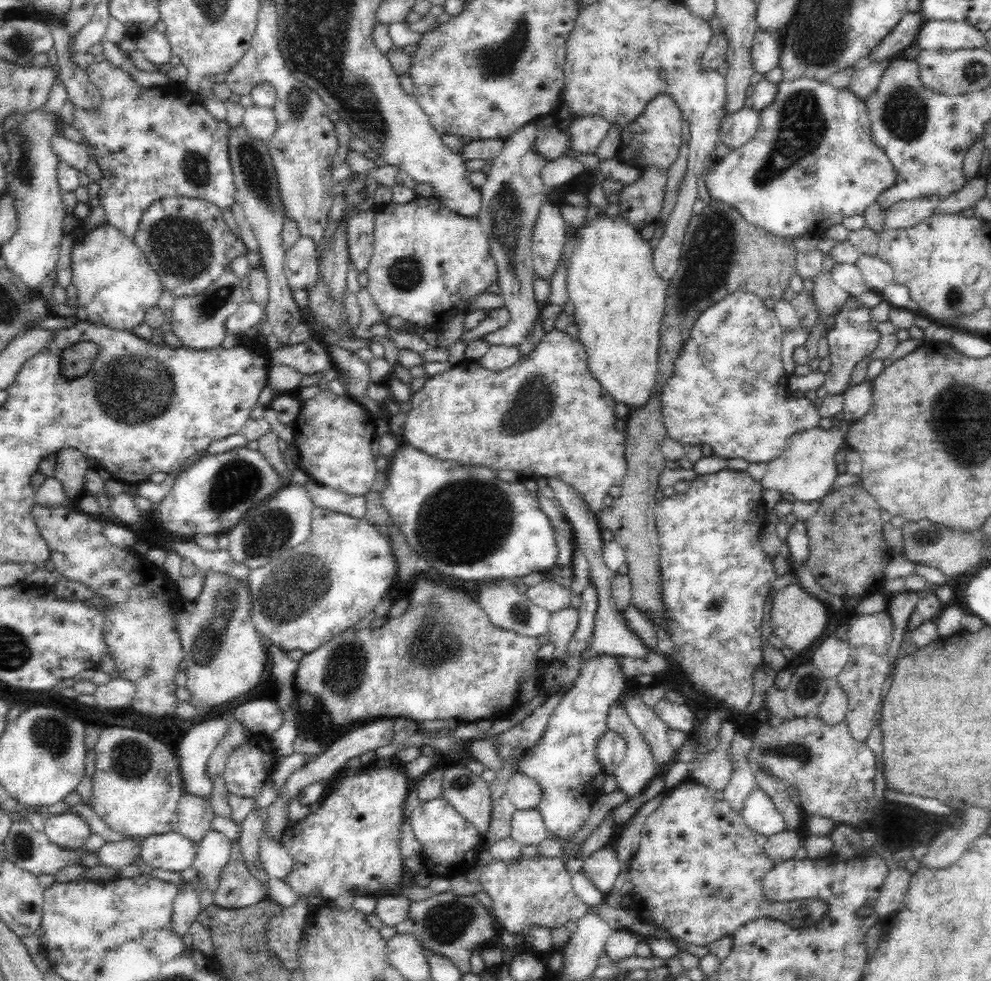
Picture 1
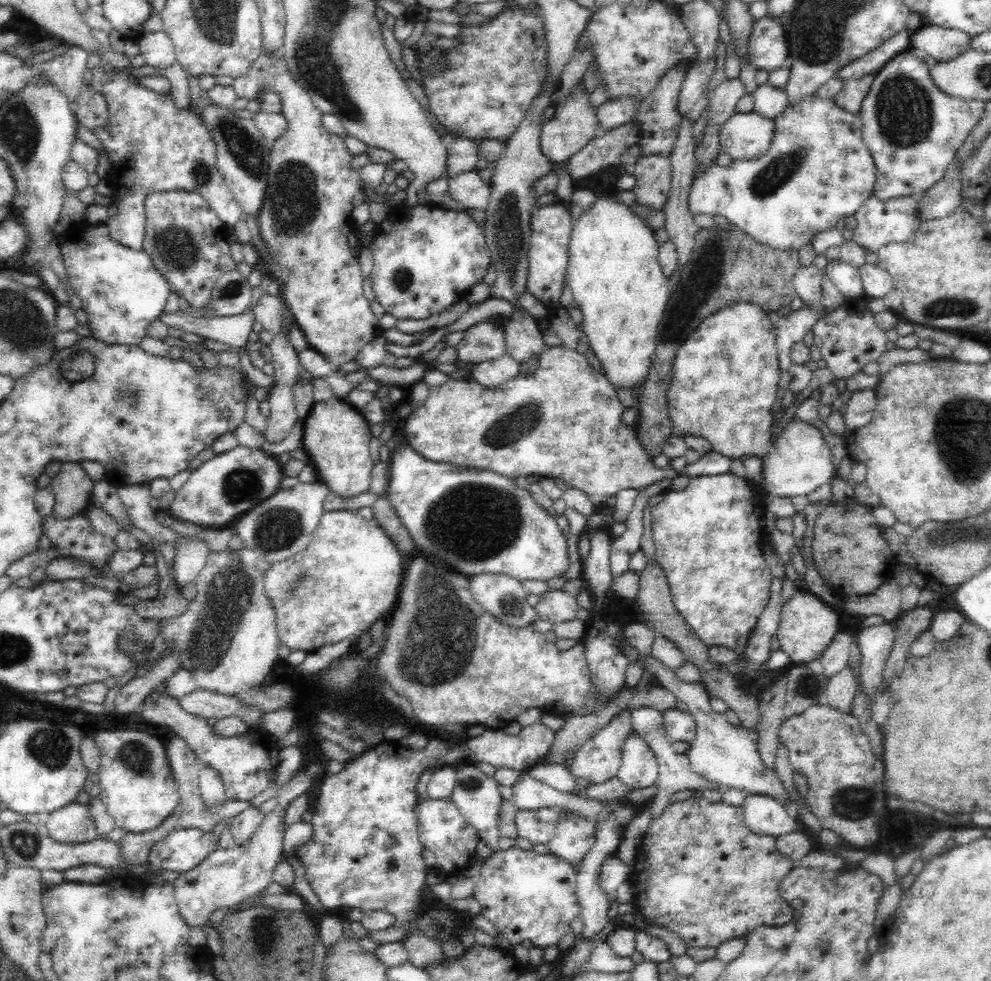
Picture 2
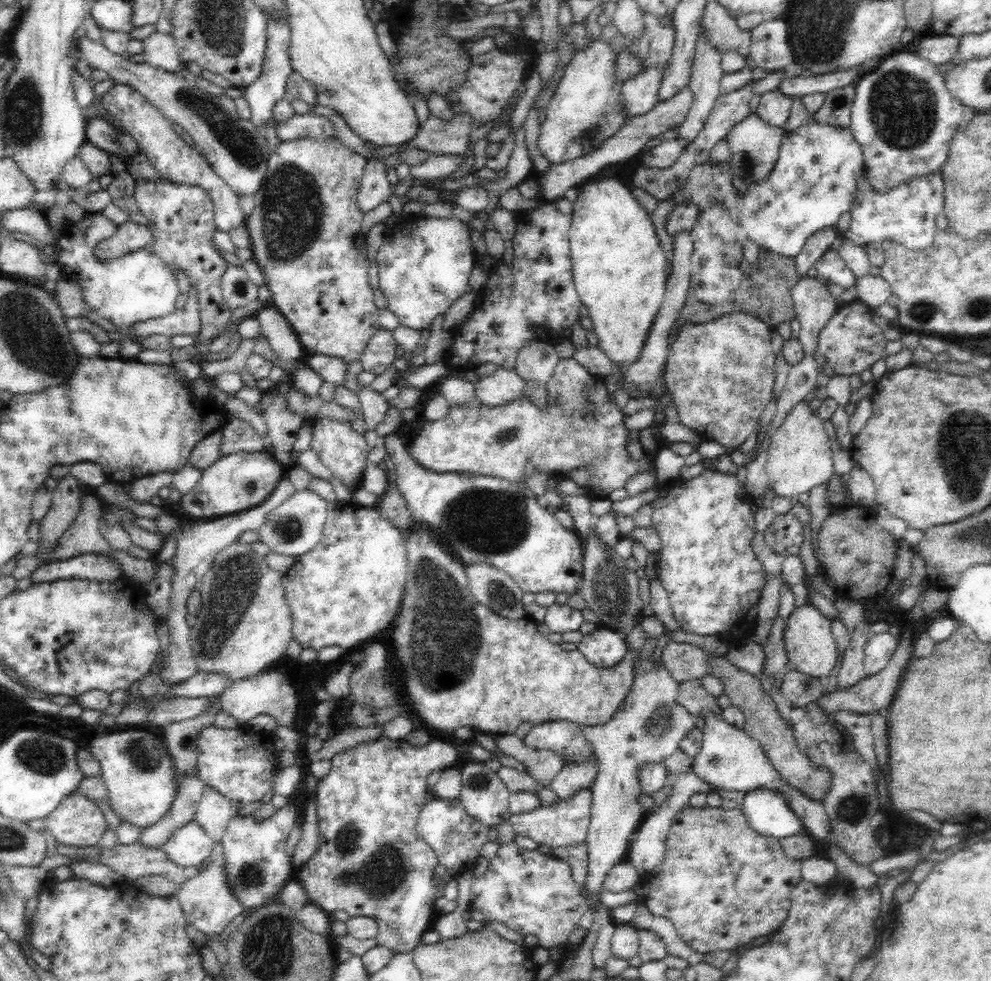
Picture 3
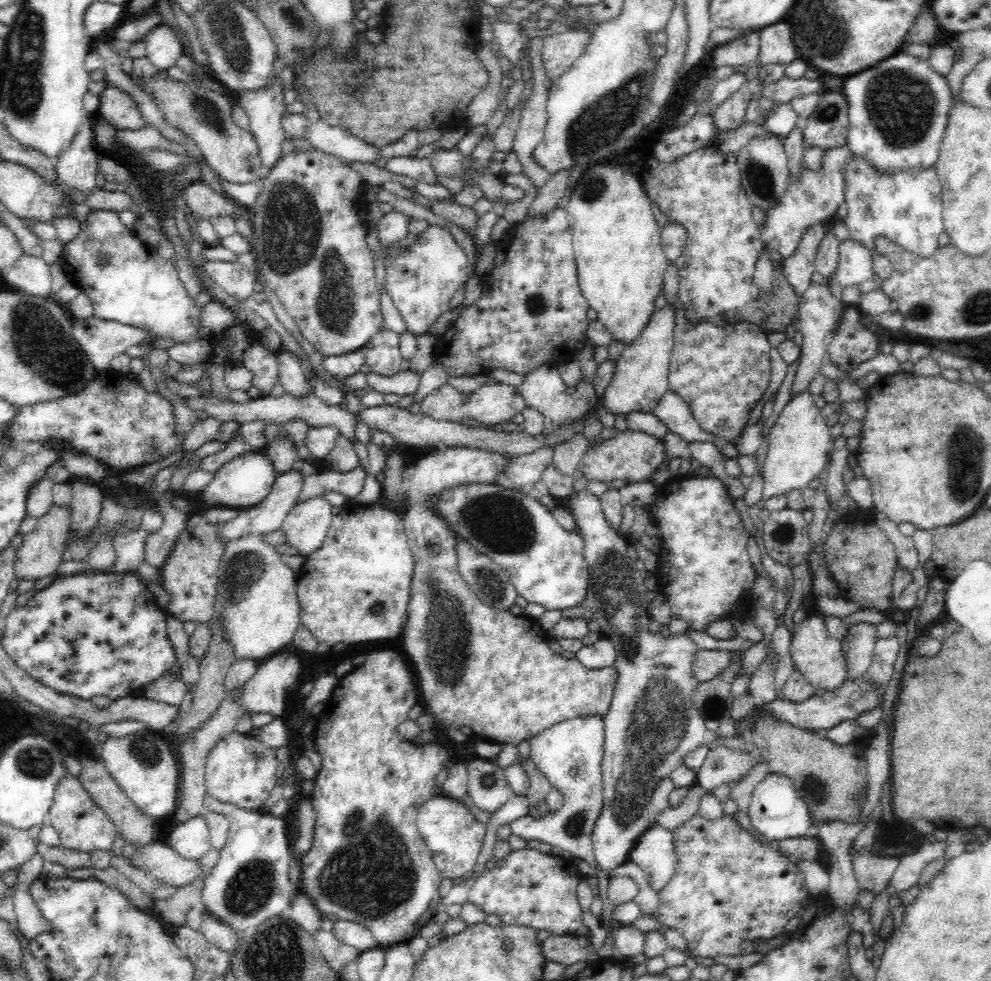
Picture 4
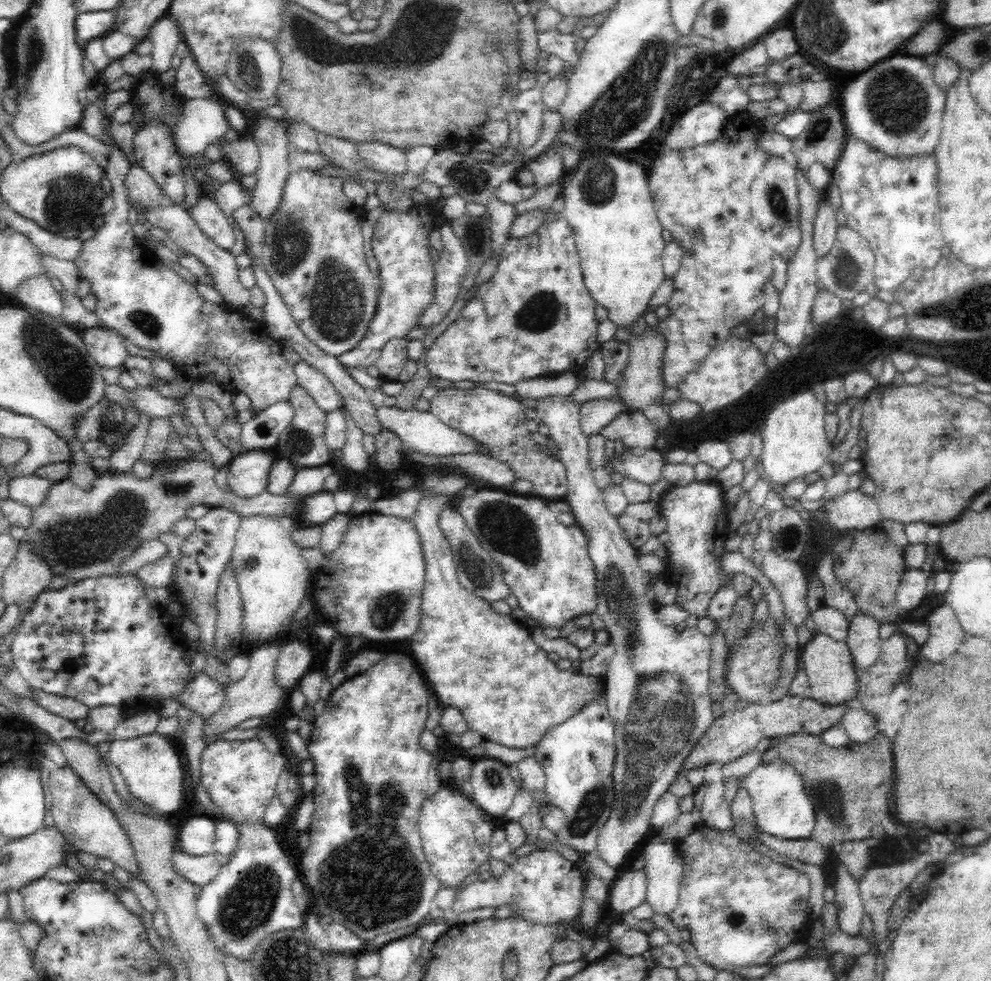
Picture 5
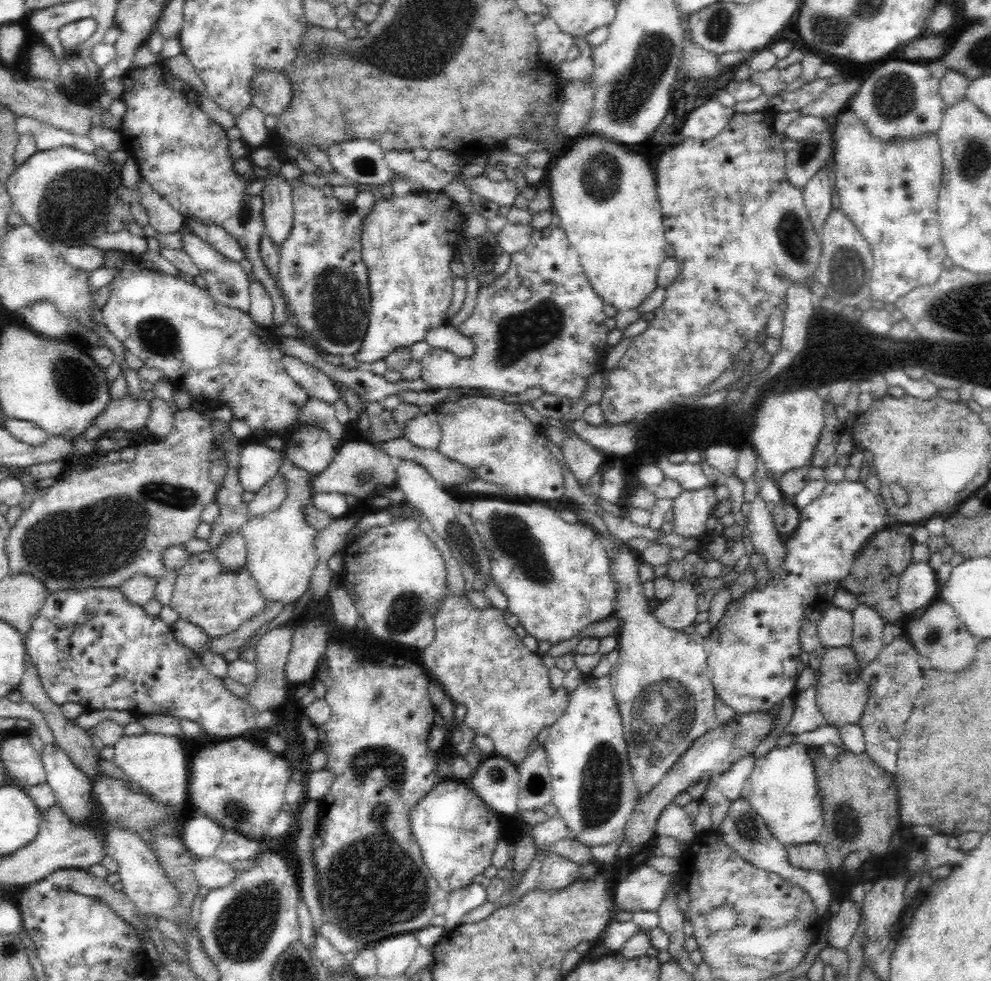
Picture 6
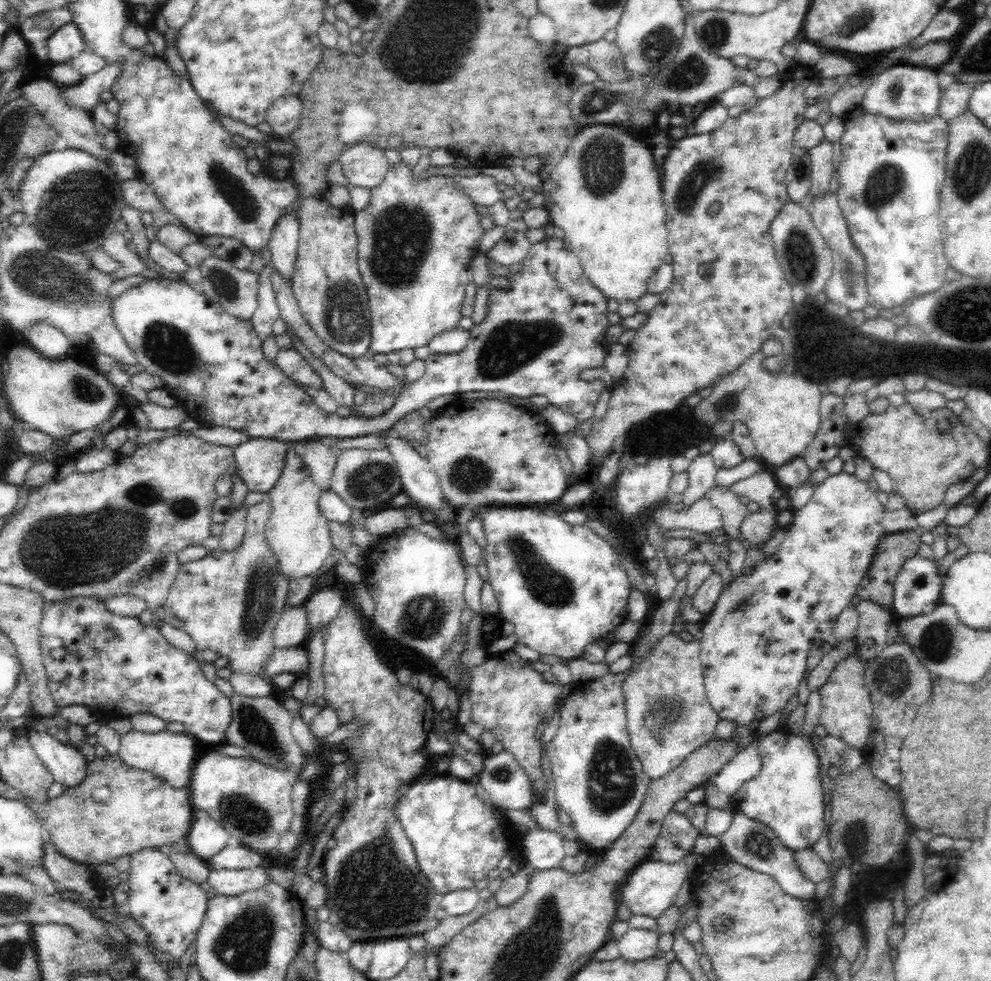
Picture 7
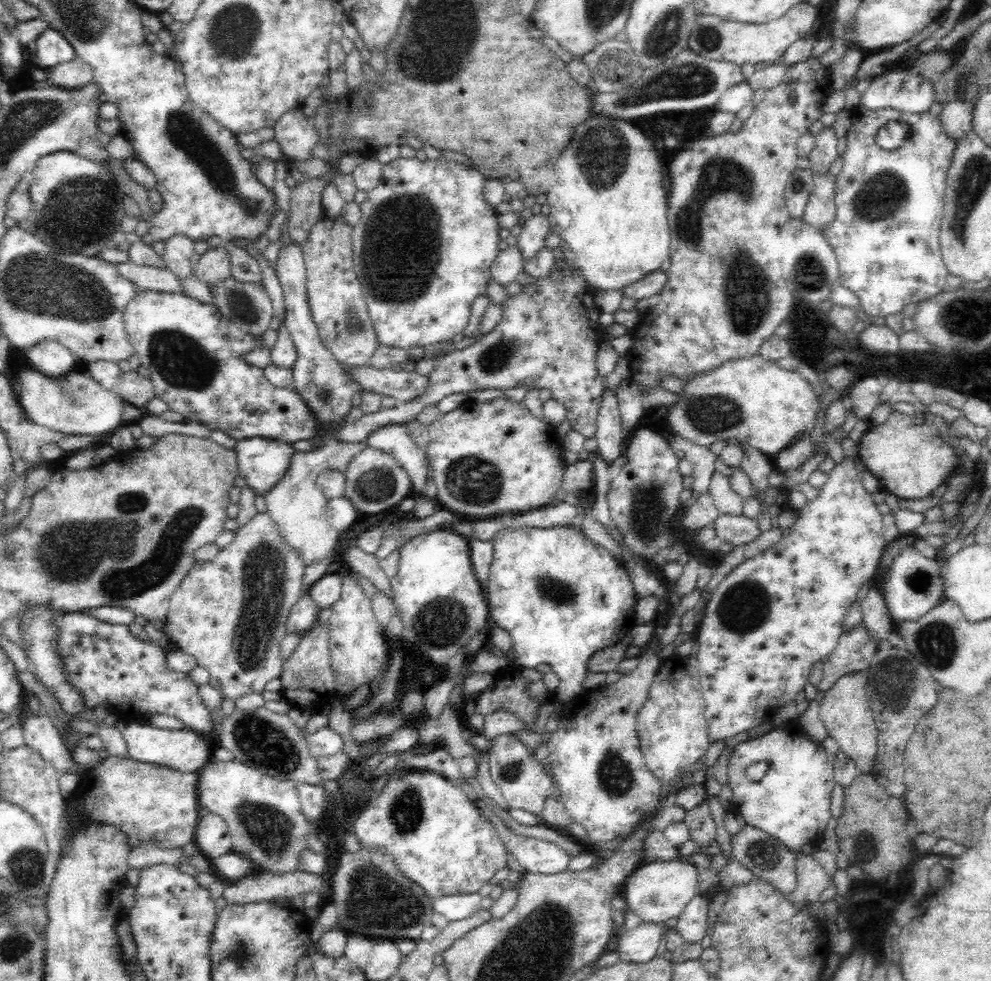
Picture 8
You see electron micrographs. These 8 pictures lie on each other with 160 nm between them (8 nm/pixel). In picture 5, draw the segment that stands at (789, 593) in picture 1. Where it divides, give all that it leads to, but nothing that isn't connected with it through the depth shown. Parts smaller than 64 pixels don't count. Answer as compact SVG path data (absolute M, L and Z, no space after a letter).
M823 632L811 636L803 648L799 649L798 660L806 671L810 681L811 698L822 704L844 704L854 701L857 696L857 676L860 673L854 668L854 659L846 641L837 641Z

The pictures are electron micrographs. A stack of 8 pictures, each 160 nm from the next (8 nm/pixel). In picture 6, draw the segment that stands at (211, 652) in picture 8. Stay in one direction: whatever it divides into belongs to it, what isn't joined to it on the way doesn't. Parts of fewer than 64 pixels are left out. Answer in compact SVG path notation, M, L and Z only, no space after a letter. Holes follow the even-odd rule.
M278 472L270 482L266 482L255 492L254 498L247 503L249 519L277 510L283 498L286 498L285 478ZM200 552L177 569L170 606L178 618L187 620L201 628L209 639L220 638L234 632L242 622L262 614L266 599L262 597L257 583L244 566L240 572L229 572L217 562L213 552Z

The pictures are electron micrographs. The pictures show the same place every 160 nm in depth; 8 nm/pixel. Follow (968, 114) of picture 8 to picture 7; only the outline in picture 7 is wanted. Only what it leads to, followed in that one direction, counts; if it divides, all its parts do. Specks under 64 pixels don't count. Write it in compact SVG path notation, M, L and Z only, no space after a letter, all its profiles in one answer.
M951 83L941 96L937 115L947 123L969 111L969 99L974 93L975 84Z

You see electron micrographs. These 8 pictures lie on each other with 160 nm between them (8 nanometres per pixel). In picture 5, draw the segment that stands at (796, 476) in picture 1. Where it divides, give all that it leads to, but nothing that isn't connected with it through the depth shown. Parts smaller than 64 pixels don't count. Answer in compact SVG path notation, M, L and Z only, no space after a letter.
M805 390L788 398L786 406L774 408L764 424L761 431L761 460L762 468L771 482L785 486L791 480L816 472L832 452L834 446L825 431L825 414L828 411L818 401L818 398L811 390Z

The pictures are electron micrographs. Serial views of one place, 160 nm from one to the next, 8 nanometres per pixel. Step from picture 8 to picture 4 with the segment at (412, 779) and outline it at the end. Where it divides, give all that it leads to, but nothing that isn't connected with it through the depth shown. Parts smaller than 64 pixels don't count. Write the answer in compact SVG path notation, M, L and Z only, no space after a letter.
M442 794L434 796L418 809L416 822L423 841L432 853L435 867L443 878L455 879L474 870L485 839L486 827L472 815L464 802Z

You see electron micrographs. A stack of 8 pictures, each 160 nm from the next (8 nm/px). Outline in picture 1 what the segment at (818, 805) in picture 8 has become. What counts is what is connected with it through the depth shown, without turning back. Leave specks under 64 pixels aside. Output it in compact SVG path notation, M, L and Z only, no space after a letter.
M757 786L744 801L741 815L756 834L769 837L786 830L784 817L778 812L774 801Z

